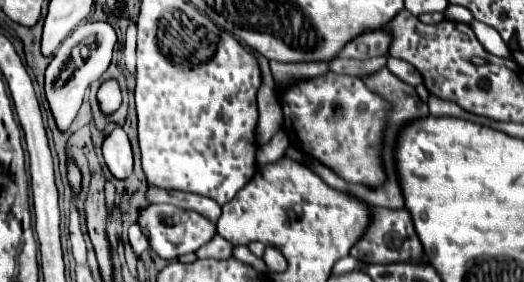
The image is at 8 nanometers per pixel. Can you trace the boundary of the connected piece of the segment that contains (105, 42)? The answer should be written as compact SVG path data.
M84 22L80 24L56 50L48 70L46 70L46 98L60 132L66 132L76 118L82 98L90 82L98 80L112 60L112 50L116 44L116 30L108 22Z

